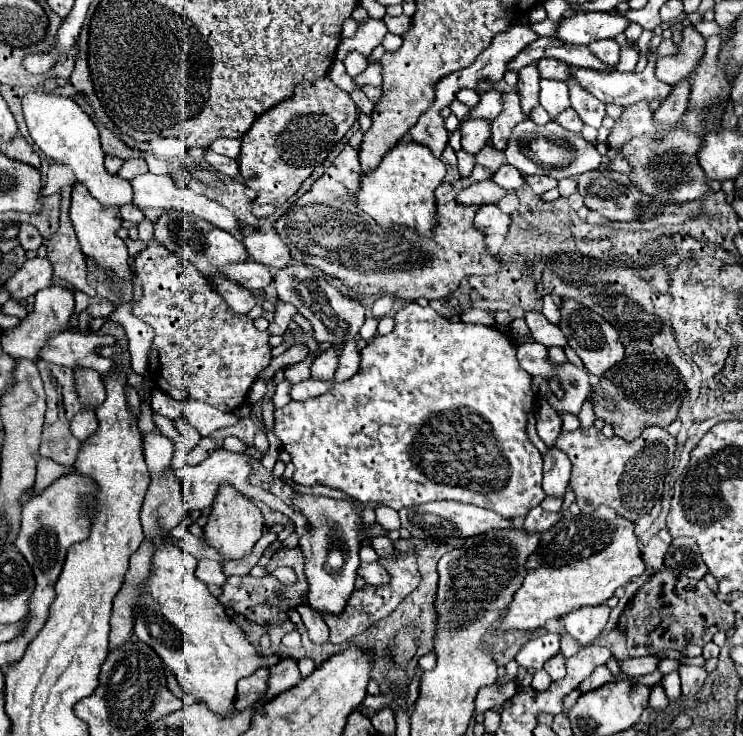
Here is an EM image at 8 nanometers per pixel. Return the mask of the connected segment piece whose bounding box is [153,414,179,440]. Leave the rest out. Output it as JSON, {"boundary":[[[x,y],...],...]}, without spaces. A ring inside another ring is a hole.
{"boundary":[[[155,414],[153,420],[155,420],[155,424],[157,424],[157,428],[159,428],[159,432],[161,432],[163,436],[167,436],[167,438],[171,438],[171,440],[175,440],[175,438],[179,436],[177,428],[173,426],[173,422],[171,422],[169,418],[165,418],[165,416],[161,416],[161,414]]]}

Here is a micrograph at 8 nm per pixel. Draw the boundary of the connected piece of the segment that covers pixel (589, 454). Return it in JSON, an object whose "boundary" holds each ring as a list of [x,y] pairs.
{"boundary":[[[577,428],[575,432],[561,432],[555,440],[555,448],[563,450],[571,464],[571,490],[575,492],[575,504],[581,512],[591,514],[601,504],[613,508],[617,516],[635,522],[637,518],[651,512],[651,508],[661,500],[663,482],[669,470],[673,468],[675,454],[675,438],[659,428],[645,428],[643,434],[631,442],[611,436],[605,438],[601,430]]]}

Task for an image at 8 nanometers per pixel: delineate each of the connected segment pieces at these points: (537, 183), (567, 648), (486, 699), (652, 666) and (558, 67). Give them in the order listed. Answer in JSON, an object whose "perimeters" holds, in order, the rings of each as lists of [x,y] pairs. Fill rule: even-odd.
{"perimeters":[[[[525,176],[525,180],[531,186],[531,190],[539,196],[551,188],[557,188],[557,180],[551,176]]],[[[567,632],[561,633],[561,653],[566,659],[577,653],[580,647]]],[[[507,682],[507,684],[493,684],[493,686],[485,686],[481,688],[475,698],[475,712],[483,714],[489,708],[497,708],[501,710],[505,706],[505,702],[517,692],[519,688],[515,686],[515,682]]],[[[645,656],[645,658],[619,660],[619,666],[629,678],[639,678],[639,676],[655,672],[659,668],[659,662],[661,662],[661,658],[657,658],[657,656]]],[[[543,58],[537,62],[537,70],[541,78],[549,78],[549,80],[567,80],[571,68],[567,64],[563,64],[561,60],[551,60],[551,58]]]]}

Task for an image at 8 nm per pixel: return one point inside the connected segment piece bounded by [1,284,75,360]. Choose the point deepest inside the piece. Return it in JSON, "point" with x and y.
{"point":[53,307]}

